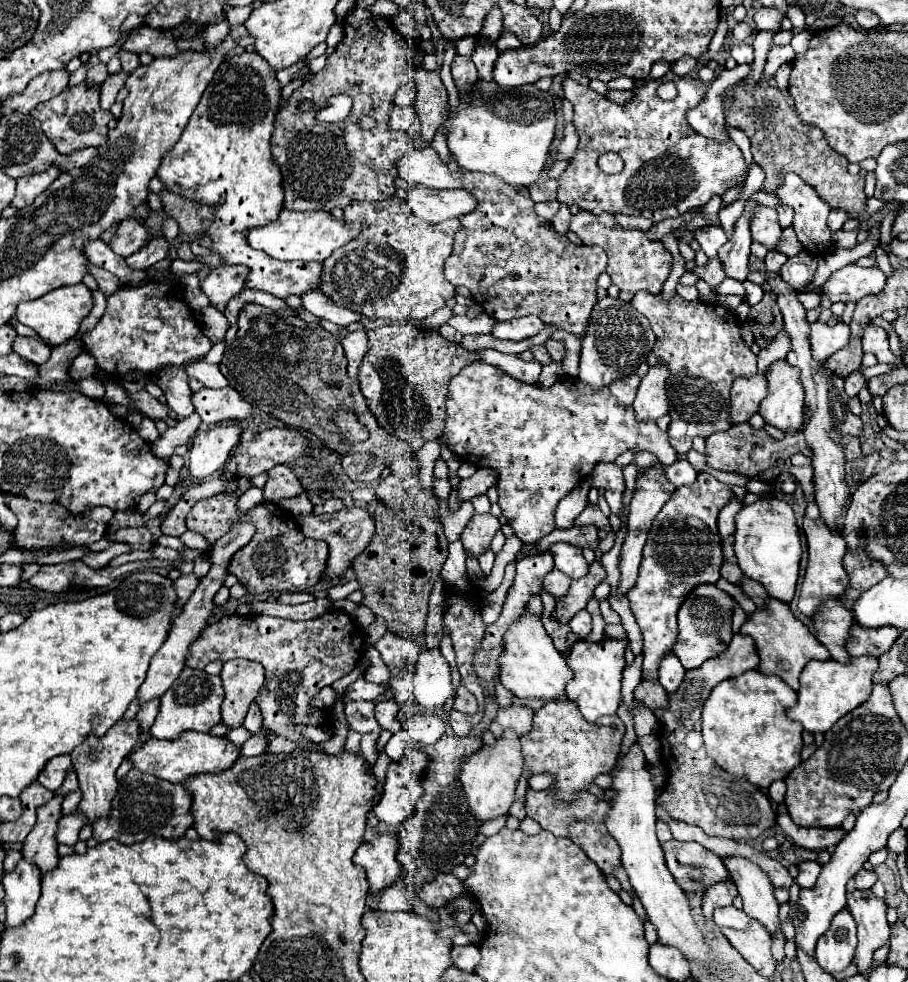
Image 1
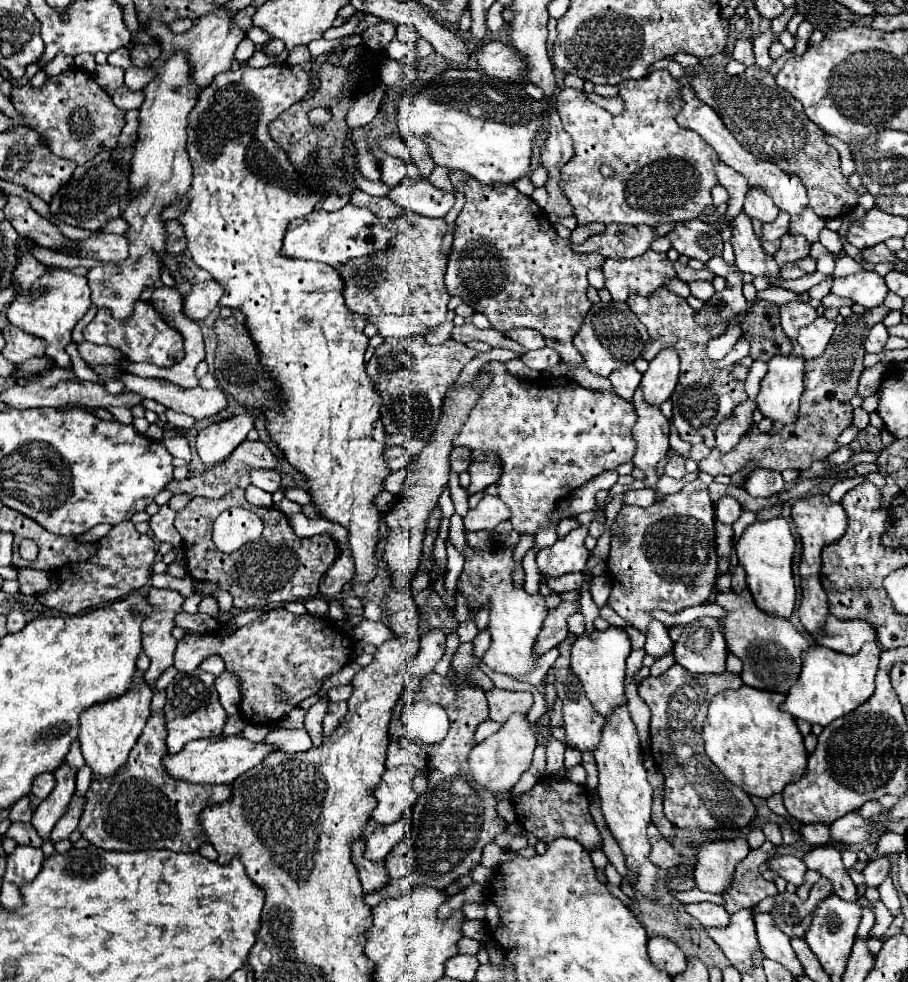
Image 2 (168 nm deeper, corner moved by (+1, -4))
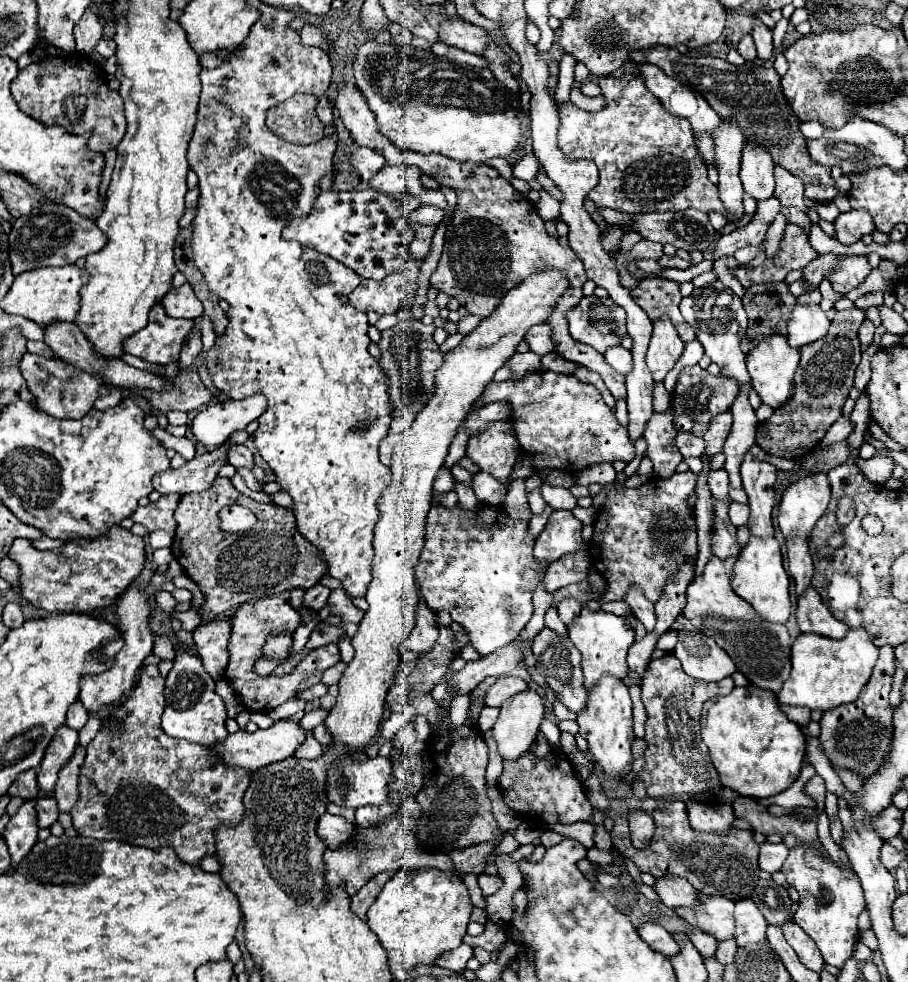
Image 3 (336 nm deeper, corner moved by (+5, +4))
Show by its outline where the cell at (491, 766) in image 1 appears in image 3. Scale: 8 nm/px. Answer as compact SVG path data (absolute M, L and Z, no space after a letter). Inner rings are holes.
M536 688L522 690L522 694L514 694L502 704L494 724L494 740L504 758L516 760L530 750L544 718L544 708L544 698Z

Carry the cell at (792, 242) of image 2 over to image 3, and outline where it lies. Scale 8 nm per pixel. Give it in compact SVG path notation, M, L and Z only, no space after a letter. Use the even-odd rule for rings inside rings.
M790 206L790 208L782 208L782 214L786 216L786 220L788 220L788 222L802 226L806 232L810 230L810 224L812 224L812 222L810 222L810 218L808 218L802 210L798 210L798 208Z

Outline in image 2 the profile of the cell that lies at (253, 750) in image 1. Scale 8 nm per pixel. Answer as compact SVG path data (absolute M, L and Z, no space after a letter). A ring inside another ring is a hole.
M276 728L264 738L264 742L278 746L278 752L306 752L312 748L312 740L310 740L308 730Z

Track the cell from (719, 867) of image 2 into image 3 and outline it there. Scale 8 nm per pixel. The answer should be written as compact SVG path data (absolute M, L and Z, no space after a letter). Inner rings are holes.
M688 800L690 824L698 832L716 832L726 834L732 828L734 814L730 804L702 804L698 800Z

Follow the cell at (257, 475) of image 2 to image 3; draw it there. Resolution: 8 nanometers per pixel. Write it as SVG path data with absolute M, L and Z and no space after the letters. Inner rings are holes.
M232 446L230 448L230 454L228 454L228 464L232 464L234 468L252 468L254 464L254 458L252 458L252 452L246 448L246 446Z

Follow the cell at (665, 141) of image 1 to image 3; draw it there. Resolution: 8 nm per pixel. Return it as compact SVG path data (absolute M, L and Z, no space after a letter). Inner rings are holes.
M606 76L598 80L606 106L600 112L584 112L572 104L564 104L560 108L560 126L558 126L558 146L570 160L592 160L600 170L600 184L592 190L590 198L596 206L614 208L618 212L638 214L638 212L680 212L686 208L696 208L702 212L718 212L726 216L722 210L722 200L718 198L718 186L708 180L706 162L696 150L694 132L686 118L672 116L664 110L662 102L650 94L642 82L642 78L634 78L630 82L622 82L618 76Z

